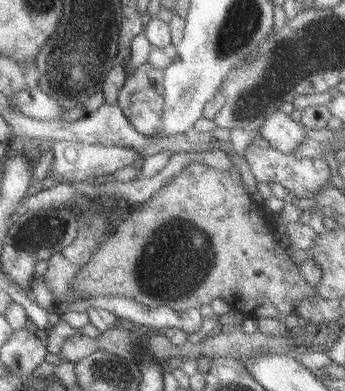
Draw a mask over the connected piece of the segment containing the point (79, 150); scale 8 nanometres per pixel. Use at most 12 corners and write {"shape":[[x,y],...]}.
{"shape":[[55,141],[53,185],[109,176],[143,154],[135,148]]}

